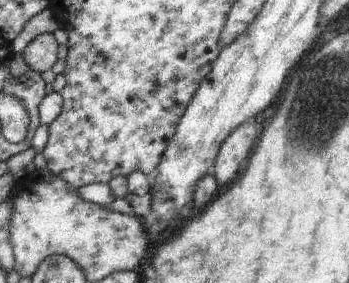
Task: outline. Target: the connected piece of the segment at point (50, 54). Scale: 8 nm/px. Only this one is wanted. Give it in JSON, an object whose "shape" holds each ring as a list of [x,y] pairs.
{"shape":[[[54,33],[42,34],[30,42],[23,52],[25,62],[34,71],[46,72],[54,68],[54,64],[58,62],[58,45],[59,42]]]}

